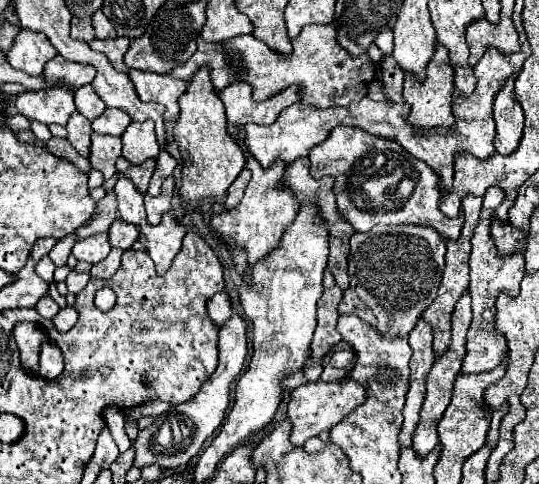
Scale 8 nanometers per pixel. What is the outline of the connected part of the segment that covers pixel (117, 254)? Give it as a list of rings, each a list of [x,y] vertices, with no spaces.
[[[113,248],[105,260],[97,262],[97,264],[91,268],[91,276],[93,276],[93,278],[111,278],[111,276],[117,272],[119,264],[121,264],[121,254],[123,254],[121,250]]]

